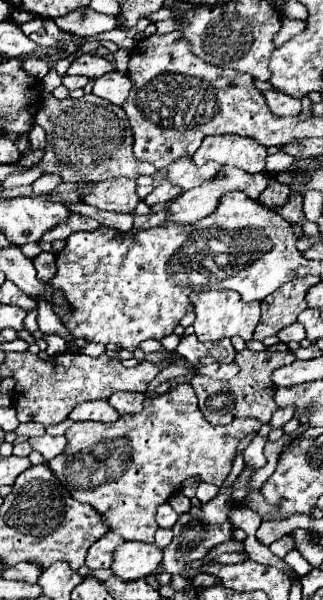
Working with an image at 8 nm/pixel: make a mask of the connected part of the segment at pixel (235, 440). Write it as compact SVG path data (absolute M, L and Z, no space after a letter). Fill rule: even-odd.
M177 383L169 393L145 397L143 405L141 413L123 415L111 425L99 421L73 423L65 433L67 449L49 461L51 471L69 493L79 503L93 505L97 513L109 519L109 531L125 541L153 541L155 511L181 489L183 481L195 477L221 487L231 473L241 439L263 427L253 417L213 427L199 411L195 391L187 383ZM99 459L109 459L109 467L101 467Z

